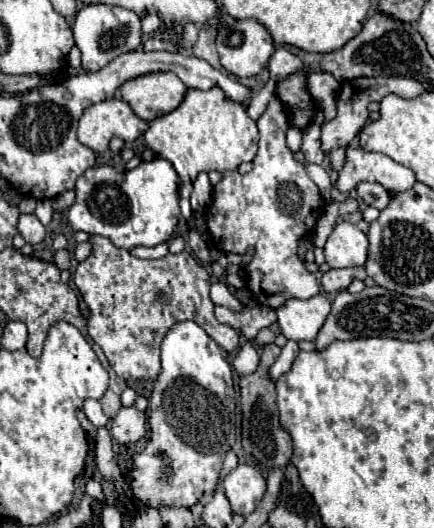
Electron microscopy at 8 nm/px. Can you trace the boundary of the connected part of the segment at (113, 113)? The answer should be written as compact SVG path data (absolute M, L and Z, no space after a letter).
M112 98L84 110L76 136L80 144L102 154L108 150L112 136L118 136L124 142L134 142L146 128L148 122L136 118L124 100Z

